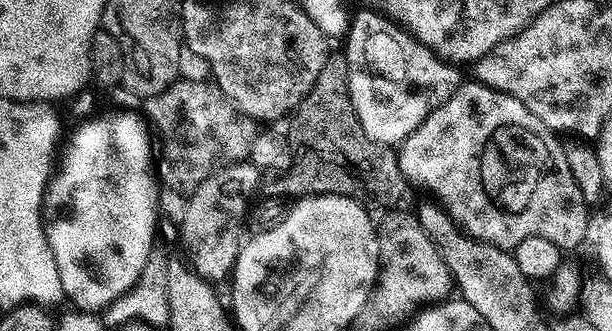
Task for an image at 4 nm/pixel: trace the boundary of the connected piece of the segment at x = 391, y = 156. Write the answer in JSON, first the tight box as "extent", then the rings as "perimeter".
{"extent":[273,52,407,207],"perimeter":[[[330,52],[323,63],[323,71],[319,71],[319,79],[315,79],[315,83],[311,87],[309,94],[297,105],[296,109],[291,114],[291,120],[288,122],[289,133],[287,132],[288,152],[291,154],[291,160],[288,162],[287,168],[280,174],[282,176],[274,183],[273,189],[278,198],[286,199],[285,197],[293,197],[292,199],[302,199],[305,197],[352,197],[353,200],[362,203],[370,203],[374,201],[377,205],[393,205],[389,207],[397,207],[401,201],[401,196],[405,193],[407,182],[403,171],[399,167],[399,159],[397,158],[398,150],[392,145],[380,145],[375,143],[367,135],[367,131],[363,131],[363,123],[359,123],[359,115],[355,115],[355,107],[351,103],[351,95],[349,94],[349,64],[345,58],[344,52]]]}

